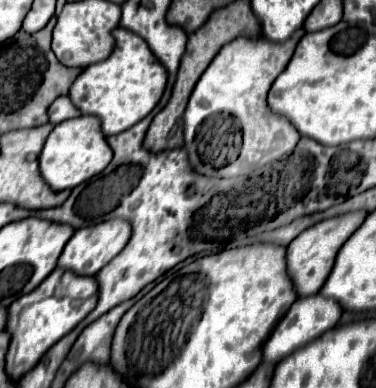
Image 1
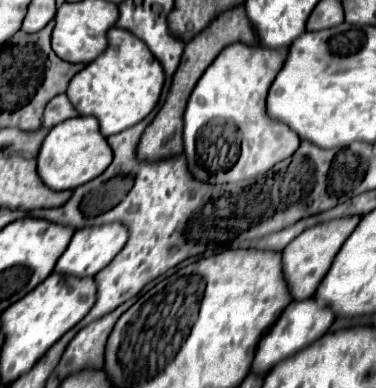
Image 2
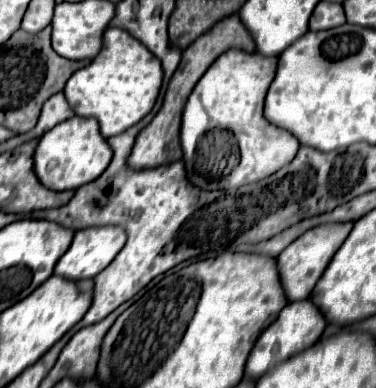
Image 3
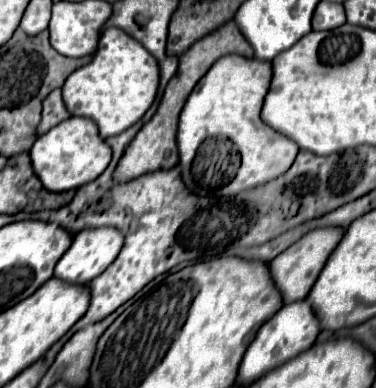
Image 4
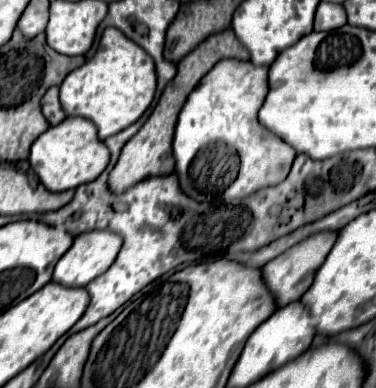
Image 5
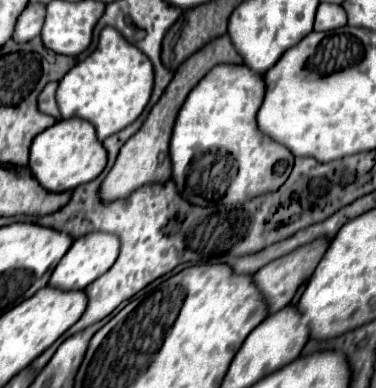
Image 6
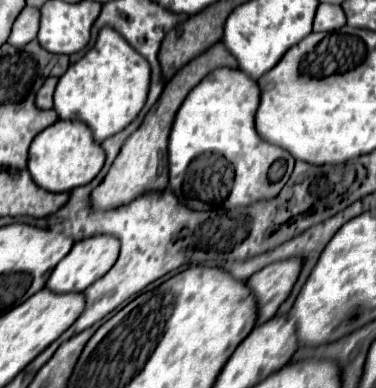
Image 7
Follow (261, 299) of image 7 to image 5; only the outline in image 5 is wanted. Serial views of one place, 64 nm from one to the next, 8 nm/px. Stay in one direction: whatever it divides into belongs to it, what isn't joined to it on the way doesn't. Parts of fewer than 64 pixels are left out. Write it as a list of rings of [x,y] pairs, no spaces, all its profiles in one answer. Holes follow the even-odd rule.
[[[320,232],[316,236],[308,236],[308,240],[302,240],[300,244],[294,244],[292,248],[288,248],[288,252],[276,256],[276,260],[270,260],[264,268],[262,268],[262,274],[264,274],[264,280],[266,280],[266,286],[270,288],[270,292],[274,294],[276,298],[276,304],[282,308],[294,300],[300,300],[302,294],[310,288],[318,268],[322,266],[322,262],[326,260],[328,252],[332,250],[334,242],[336,242],[338,234],[336,232]]]

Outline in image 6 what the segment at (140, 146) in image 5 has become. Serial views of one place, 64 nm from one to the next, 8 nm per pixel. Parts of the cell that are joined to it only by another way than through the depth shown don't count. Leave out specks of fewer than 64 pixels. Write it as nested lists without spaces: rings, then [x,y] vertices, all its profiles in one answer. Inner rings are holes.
[[[224,34],[224,36],[218,36],[218,38],[210,40],[204,48],[200,48],[184,64],[180,64],[180,68],[176,70],[172,82],[164,90],[158,104],[150,110],[150,114],[148,114],[146,122],[142,124],[142,128],[122,146],[122,150],[116,158],[116,164],[108,172],[106,180],[102,182],[102,188],[100,188],[102,200],[126,198],[128,194],[132,194],[136,188],[140,188],[144,184],[166,182],[170,178],[172,164],[170,164],[168,152],[170,152],[170,136],[172,136],[172,128],[174,128],[174,120],[178,116],[178,110],[182,108],[182,104],[184,104],[186,96],[190,94],[190,90],[200,82],[202,76],[206,76],[206,72],[210,72],[216,64],[236,64],[236,62],[240,64],[240,56],[236,60],[236,48],[232,48],[230,36]]]

